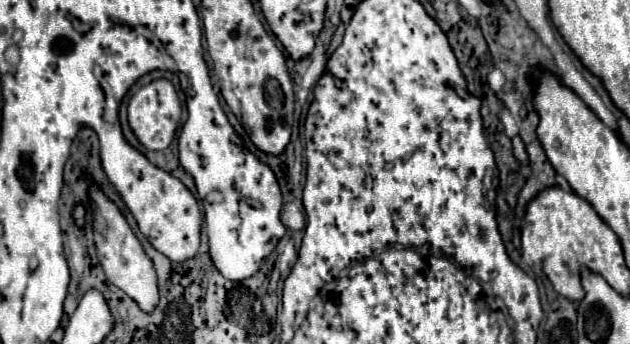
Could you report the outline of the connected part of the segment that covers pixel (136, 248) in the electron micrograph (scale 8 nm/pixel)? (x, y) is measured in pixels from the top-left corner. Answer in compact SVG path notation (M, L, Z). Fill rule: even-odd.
M91 189L91 201L93 201L93 233L95 233L95 245L99 249L99 263L107 275L107 279L125 291L125 295L133 297L137 301L139 309L145 309L145 313L153 313L159 301L159 287L157 287L157 273L153 269L151 259L145 255L139 239L131 231L129 223L121 215L121 211L97 189Z

